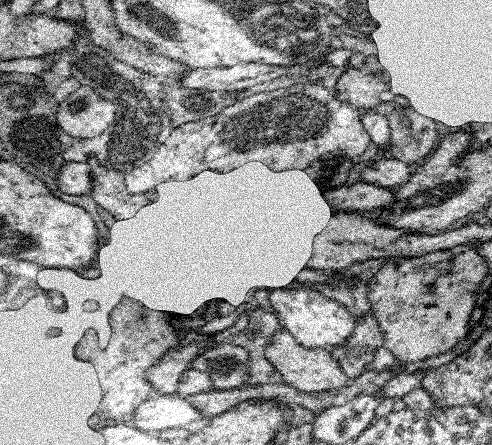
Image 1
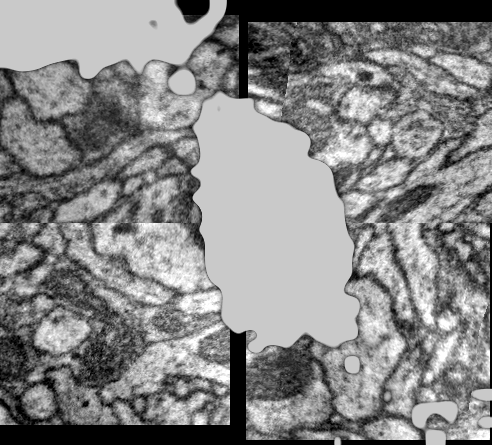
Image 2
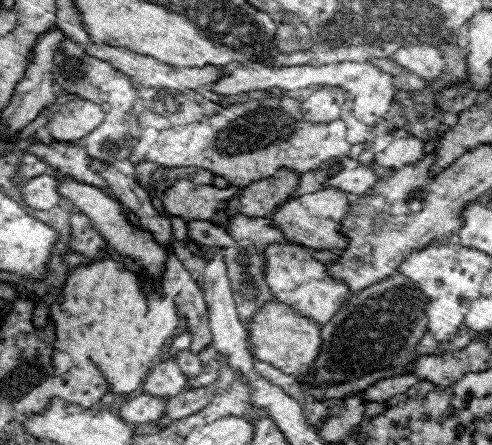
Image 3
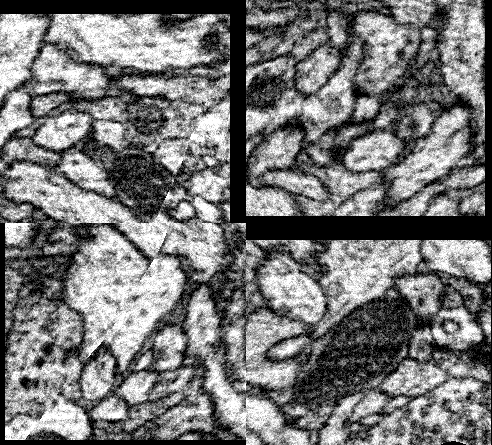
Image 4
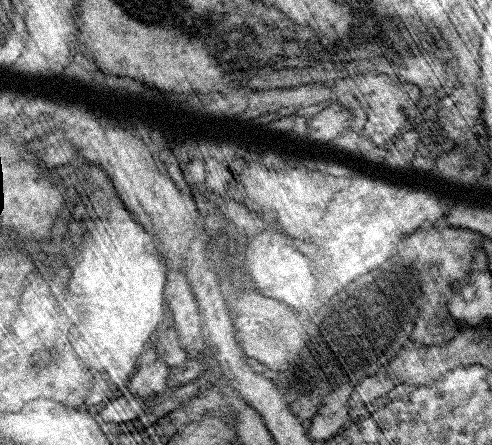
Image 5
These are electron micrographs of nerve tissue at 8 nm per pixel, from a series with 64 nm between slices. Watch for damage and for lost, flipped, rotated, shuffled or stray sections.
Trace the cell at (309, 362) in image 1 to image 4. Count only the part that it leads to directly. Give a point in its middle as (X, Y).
(258, 334)

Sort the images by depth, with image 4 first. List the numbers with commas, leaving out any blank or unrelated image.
4, 5, 3, 2, 1

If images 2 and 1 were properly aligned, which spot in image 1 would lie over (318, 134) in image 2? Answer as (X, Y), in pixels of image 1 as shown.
(313, 116)

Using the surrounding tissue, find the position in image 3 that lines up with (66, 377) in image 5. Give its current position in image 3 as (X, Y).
(79, 377)

